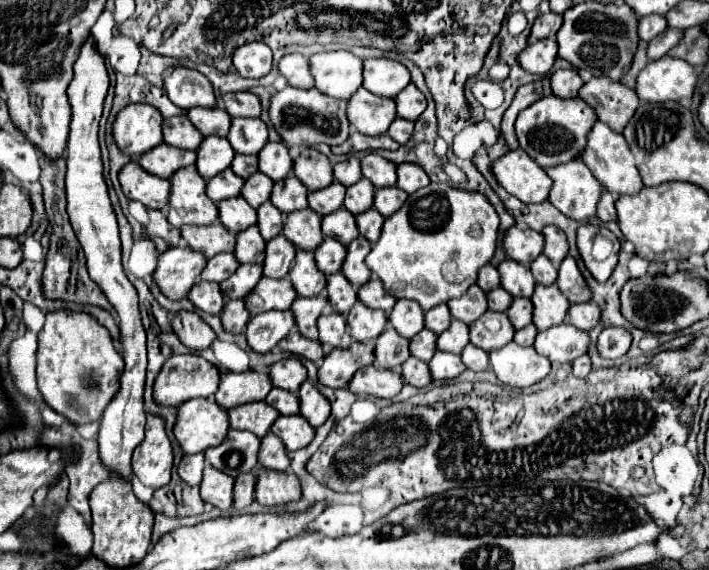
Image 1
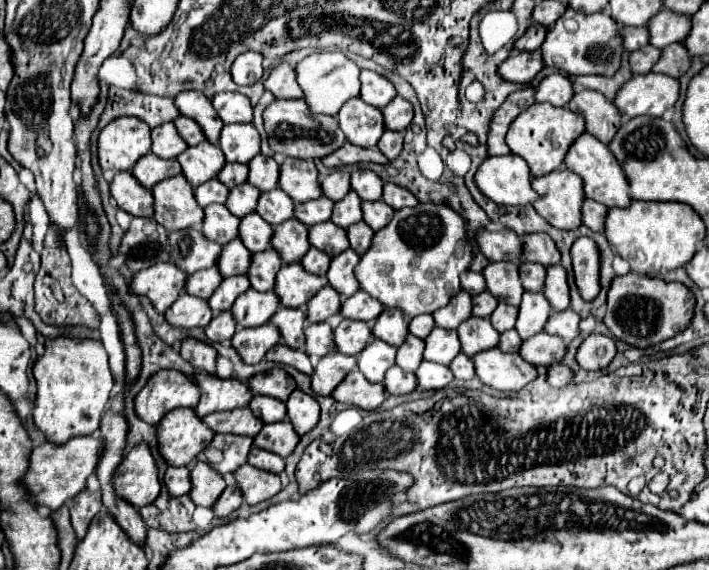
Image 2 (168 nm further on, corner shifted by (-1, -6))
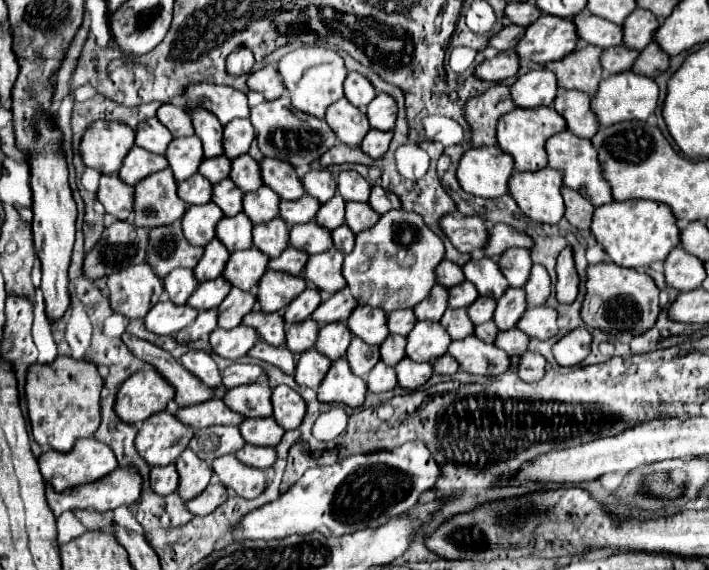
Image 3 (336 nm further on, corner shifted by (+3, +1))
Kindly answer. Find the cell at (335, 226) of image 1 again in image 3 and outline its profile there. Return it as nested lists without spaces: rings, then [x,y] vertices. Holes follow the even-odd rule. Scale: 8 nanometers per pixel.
[[[310,221],[304,225],[290,227],[290,245],[300,251],[304,249],[308,255],[316,255],[328,251],[332,247],[332,239],[330,239],[330,231]]]

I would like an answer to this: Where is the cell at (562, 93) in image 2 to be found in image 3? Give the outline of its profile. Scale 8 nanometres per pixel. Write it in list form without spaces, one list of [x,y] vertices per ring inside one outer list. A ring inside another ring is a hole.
[[[548,69],[528,71],[510,87],[510,95],[514,105],[522,109],[550,107],[556,97],[556,77]]]

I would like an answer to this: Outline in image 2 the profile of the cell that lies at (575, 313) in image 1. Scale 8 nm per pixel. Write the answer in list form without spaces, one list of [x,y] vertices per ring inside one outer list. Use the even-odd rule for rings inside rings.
[[[564,310],[564,312],[552,312],[544,332],[560,336],[564,342],[574,340],[580,334],[580,314],[574,310]]]

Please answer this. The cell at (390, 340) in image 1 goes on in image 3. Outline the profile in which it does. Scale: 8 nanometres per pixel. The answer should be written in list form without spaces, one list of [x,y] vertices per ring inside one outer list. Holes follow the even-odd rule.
[[[354,337],[350,341],[348,351],[346,351],[346,359],[348,359],[350,369],[352,369],[354,375],[366,377],[370,373],[370,369],[380,361],[380,355],[378,355],[378,347],[368,345],[362,339]]]

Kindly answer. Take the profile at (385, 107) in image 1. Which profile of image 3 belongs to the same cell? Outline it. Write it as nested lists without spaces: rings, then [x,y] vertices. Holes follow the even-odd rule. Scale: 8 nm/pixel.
[[[340,99],[326,109],[326,123],[330,125],[338,141],[350,147],[360,145],[362,137],[370,129],[366,115],[346,99]]]

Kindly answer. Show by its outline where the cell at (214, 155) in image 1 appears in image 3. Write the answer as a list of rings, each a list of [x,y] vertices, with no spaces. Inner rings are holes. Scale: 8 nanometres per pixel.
[[[192,135],[192,137],[170,141],[166,149],[166,159],[168,159],[168,167],[172,169],[176,181],[186,181],[190,175],[198,171],[198,165],[204,159],[200,139]]]

